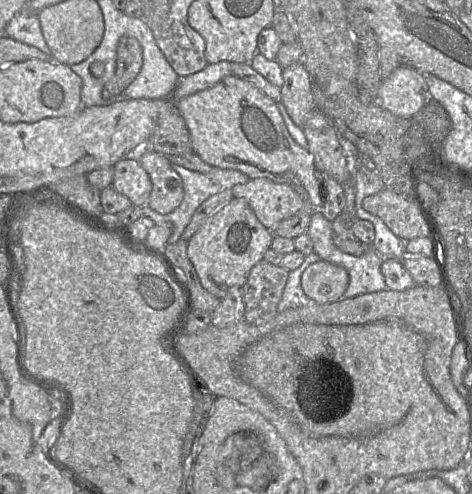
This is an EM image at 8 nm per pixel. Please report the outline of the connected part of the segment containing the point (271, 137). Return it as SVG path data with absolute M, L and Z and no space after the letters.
M229 75L216 85L182 98L176 107L188 128L193 152L212 167L238 170L250 179L266 178L293 188L305 203L320 209L325 186L314 166L314 156L290 136L276 103L252 83Z

